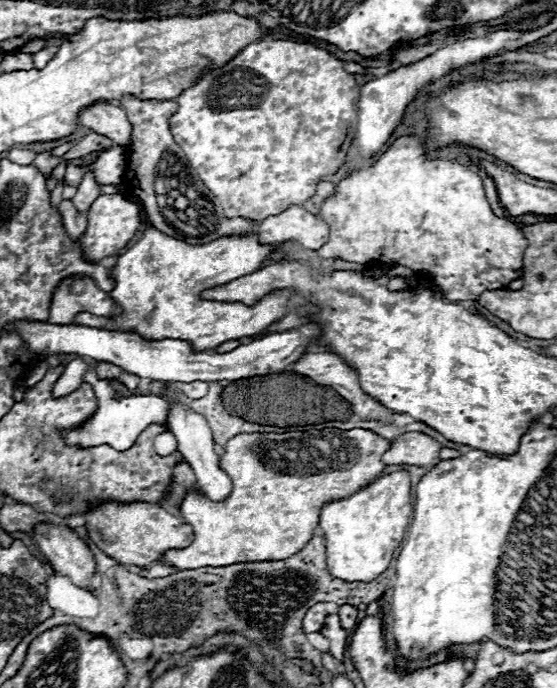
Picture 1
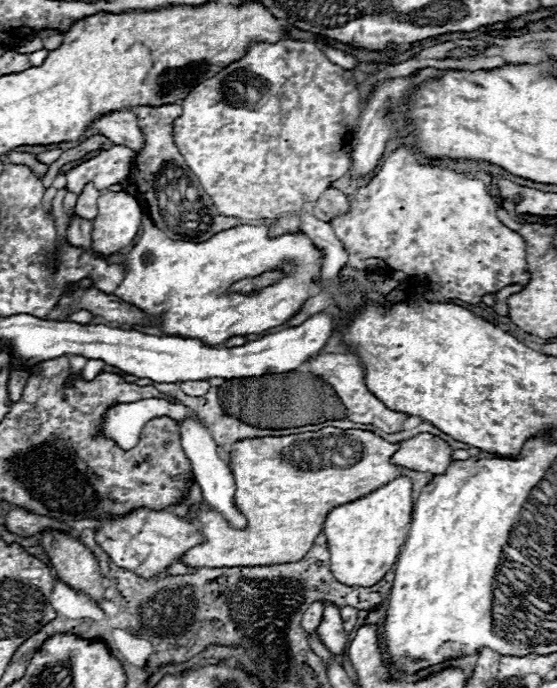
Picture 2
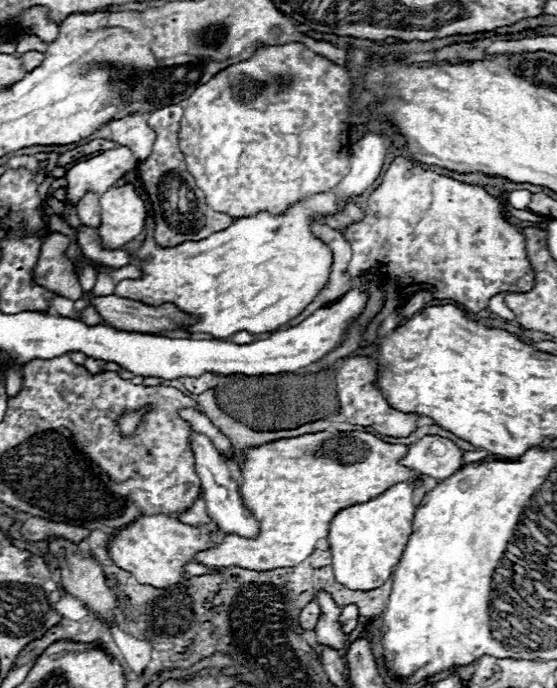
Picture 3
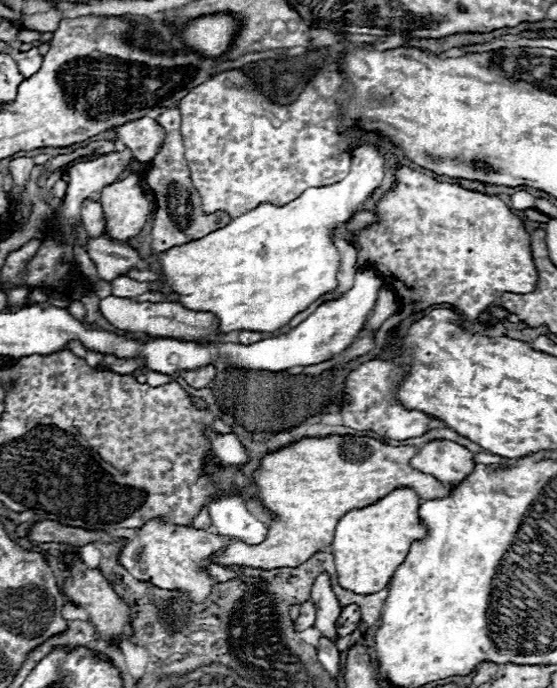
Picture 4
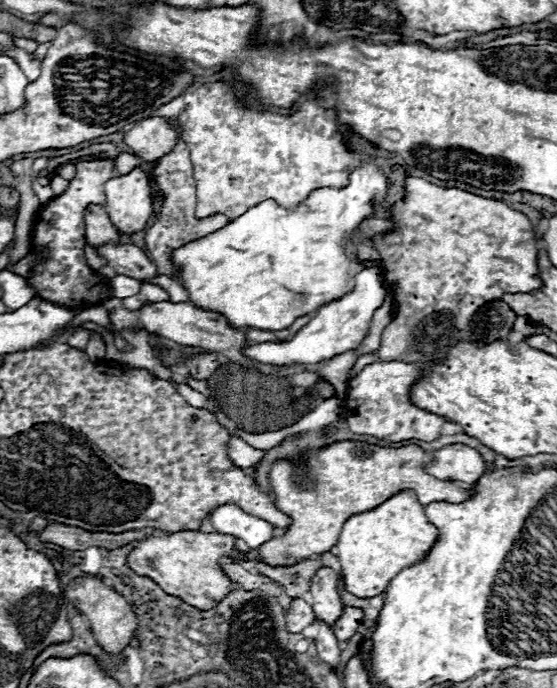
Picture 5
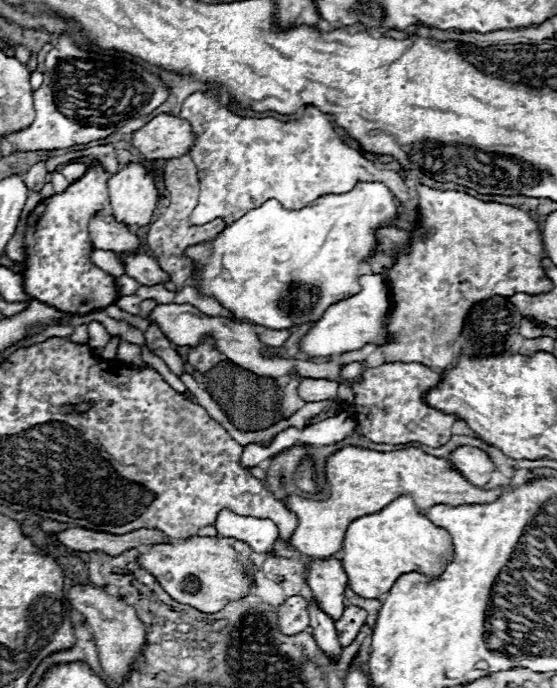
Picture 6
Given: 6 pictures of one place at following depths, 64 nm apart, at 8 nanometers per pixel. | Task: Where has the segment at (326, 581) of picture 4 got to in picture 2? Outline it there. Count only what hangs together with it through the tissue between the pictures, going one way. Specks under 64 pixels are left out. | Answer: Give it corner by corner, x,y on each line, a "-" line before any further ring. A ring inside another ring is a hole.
326,604
322,624
316,628
316,634
332,654
336,654
336,656
344,654
346,644
348,644
348,632
342,628
340,610
336,606

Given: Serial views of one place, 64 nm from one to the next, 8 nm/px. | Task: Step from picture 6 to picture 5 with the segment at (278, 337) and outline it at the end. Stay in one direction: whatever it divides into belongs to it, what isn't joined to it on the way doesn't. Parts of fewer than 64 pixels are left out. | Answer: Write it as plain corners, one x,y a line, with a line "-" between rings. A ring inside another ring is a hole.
250,330
248,332
248,342
250,344
262,344
262,342
278,342
274,332
270,330

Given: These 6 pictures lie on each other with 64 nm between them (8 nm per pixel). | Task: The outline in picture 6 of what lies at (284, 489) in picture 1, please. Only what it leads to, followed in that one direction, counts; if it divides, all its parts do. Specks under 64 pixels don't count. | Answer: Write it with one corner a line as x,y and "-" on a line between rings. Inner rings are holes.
346,446
326,462
326,480
330,484
330,500
304,500
300,496
288,498
288,508
298,516
298,528
290,538
290,546
300,554
314,558
328,558
342,550
344,534
352,520
380,512
398,496
410,496
418,512
426,514
436,504
488,504
502,496
504,488
478,488
470,484
444,458
424,454
420,448
406,448
396,452
374,452

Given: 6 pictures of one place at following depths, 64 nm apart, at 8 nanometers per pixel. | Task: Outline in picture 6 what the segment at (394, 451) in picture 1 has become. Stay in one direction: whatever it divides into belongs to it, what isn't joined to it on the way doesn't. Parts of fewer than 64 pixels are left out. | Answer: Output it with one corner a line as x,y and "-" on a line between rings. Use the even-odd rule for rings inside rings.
472,446
456,448
450,454
448,462
456,470
460,470
468,482
472,482
474,486
480,486
480,488
484,488
490,482
490,476
496,468
494,462
490,460
490,456
484,450
472,448

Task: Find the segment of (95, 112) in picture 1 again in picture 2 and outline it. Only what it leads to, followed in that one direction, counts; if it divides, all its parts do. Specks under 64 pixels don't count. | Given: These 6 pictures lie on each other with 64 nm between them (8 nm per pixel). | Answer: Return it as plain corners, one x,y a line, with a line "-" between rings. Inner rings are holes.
122,110
122,112
106,114
100,120
96,120
92,124
92,128
100,130
114,144
128,146
136,154
144,148
144,134
140,130
140,124
138,124
138,118
134,112

